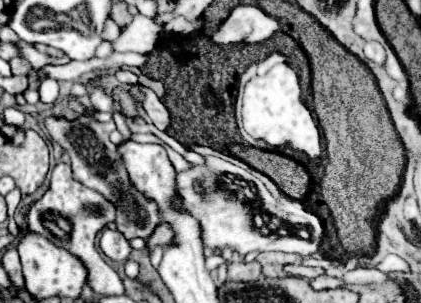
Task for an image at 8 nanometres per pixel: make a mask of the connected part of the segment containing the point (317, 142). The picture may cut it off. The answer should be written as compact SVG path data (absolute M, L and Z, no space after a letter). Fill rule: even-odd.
M275 65L265 75L253 77L243 93L243 129L253 139L263 139L271 149L291 147L305 153L313 163L321 163L321 131L313 113L303 103L299 75L287 65Z

